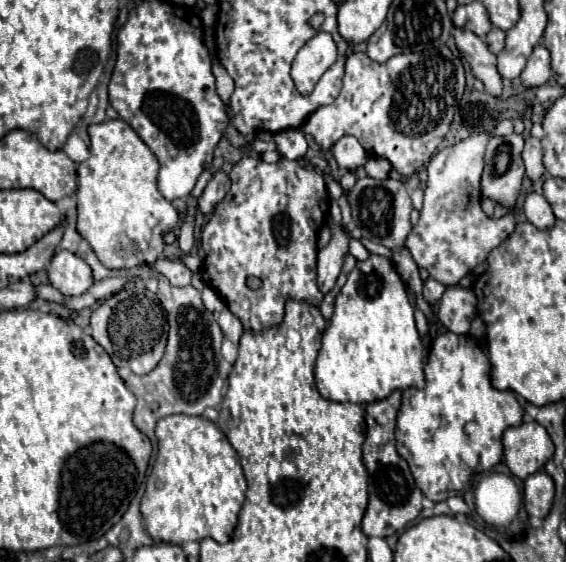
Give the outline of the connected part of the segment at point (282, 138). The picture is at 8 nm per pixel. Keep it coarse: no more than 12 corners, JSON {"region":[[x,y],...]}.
{"region":[[300,129],[274,134],[285,159],[300,159],[308,150]]}

